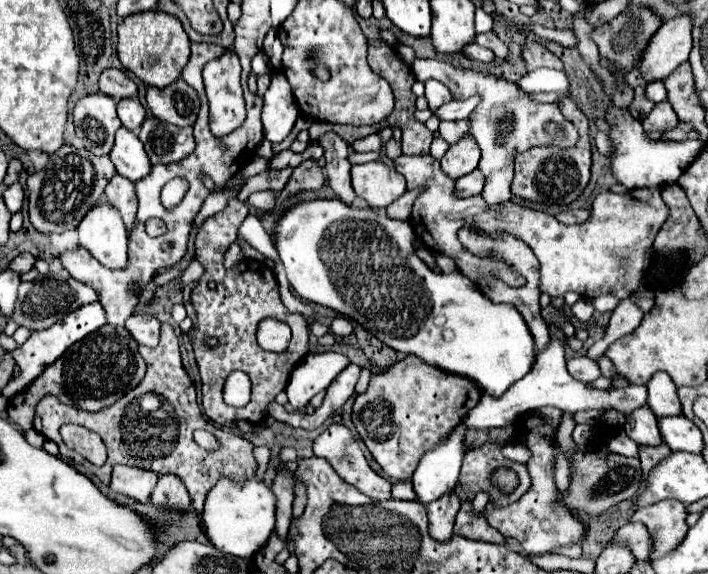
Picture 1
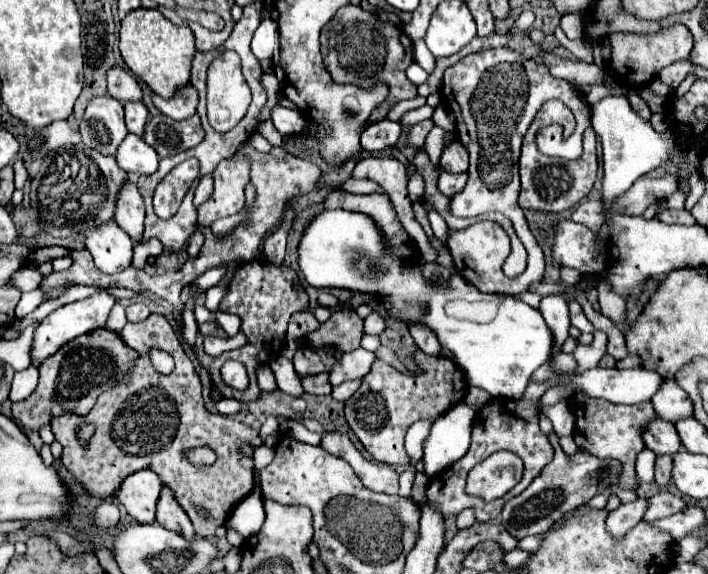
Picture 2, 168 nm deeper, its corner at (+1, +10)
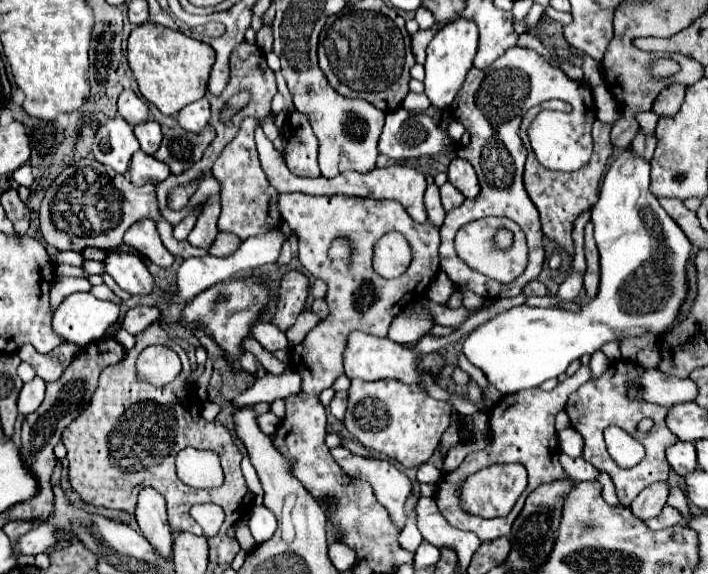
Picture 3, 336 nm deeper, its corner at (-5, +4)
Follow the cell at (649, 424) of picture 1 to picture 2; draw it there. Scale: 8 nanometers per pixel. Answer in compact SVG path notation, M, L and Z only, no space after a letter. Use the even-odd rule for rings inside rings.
M662 419L648 423L646 433L644 433L644 443L656 455L674 455L682 449L682 441L678 437L676 427Z

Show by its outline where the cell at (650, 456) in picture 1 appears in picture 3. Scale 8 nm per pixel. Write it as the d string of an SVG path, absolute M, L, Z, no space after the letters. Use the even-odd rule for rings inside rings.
M670 489L670 495L668 495L668 505L676 507L678 511L682 511L684 515L684 521L690 519L690 511L688 511L688 503L686 503L686 495L682 489Z

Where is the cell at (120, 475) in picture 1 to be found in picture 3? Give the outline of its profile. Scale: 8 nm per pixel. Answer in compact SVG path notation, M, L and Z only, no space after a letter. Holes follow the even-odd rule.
M142 487L142 491L138 493L138 503L136 503L134 515L140 525L140 533L164 557L168 557L172 553L172 529L168 525L164 497L152 487Z

